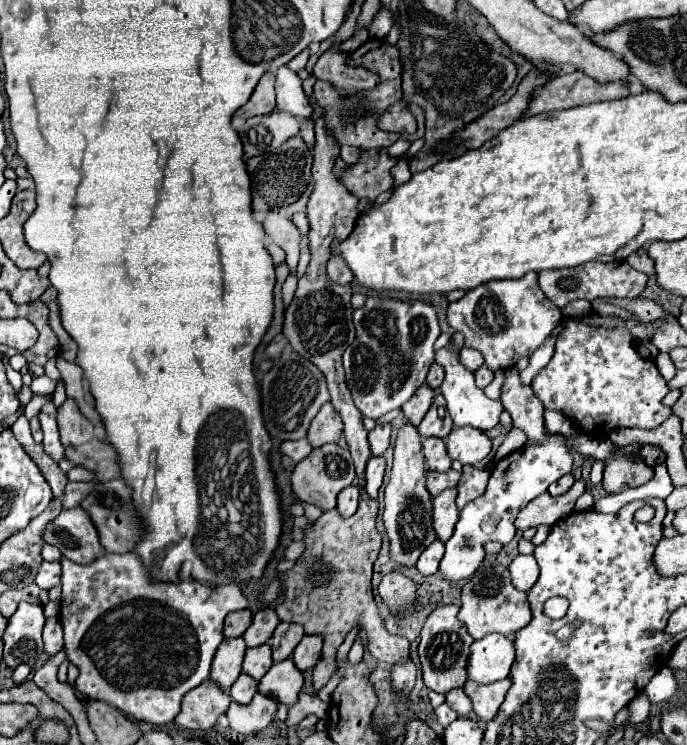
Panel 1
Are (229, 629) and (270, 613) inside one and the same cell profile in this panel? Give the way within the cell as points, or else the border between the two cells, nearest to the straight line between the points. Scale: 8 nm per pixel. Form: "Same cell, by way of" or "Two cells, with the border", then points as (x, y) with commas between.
Two cells, with the border (243, 636), (244, 632), (246, 632), (246, 630), (250, 627), (250, 624), (252, 623), (254, 610)

